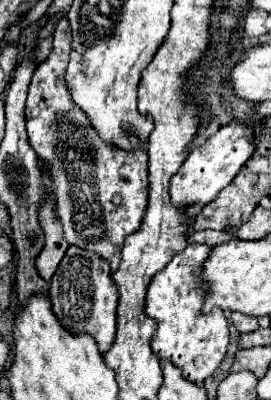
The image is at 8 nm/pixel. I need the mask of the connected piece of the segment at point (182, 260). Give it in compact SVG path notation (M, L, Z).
M188 244L184 252L176 254L166 268L162 268L150 282L146 294L146 314L158 322L158 330L152 338L152 350L160 360L172 362L182 370L182 376L190 382L204 382L216 372L224 360L230 344L230 322L219 308L202 314L208 286L202 282L202 262L212 252L208 244Z

